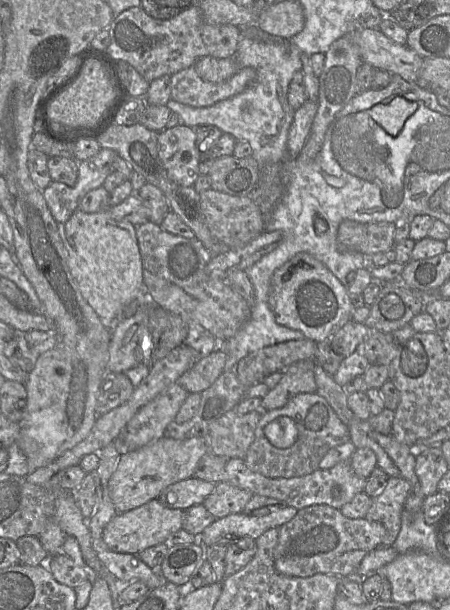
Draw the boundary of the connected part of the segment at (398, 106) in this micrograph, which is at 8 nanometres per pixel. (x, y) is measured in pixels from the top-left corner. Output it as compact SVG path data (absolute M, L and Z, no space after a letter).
M396 96L386 104L377 104L370 108L370 117L388 134L397 136L406 120L417 110L418 105L407 99Z

